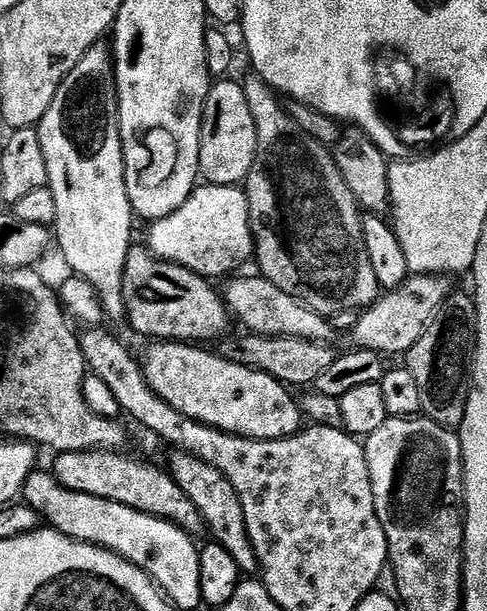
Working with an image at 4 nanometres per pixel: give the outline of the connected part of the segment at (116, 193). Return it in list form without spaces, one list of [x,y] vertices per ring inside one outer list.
[[[106,44],[93,46],[68,72],[48,112],[37,124],[44,164],[48,164],[48,191],[54,201],[52,234],[67,271],[92,284],[107,319],[125,319],[124,264],[132,245],[136,215],[130,207],[124,152],[118,123],[118,93],[114,55]]]

